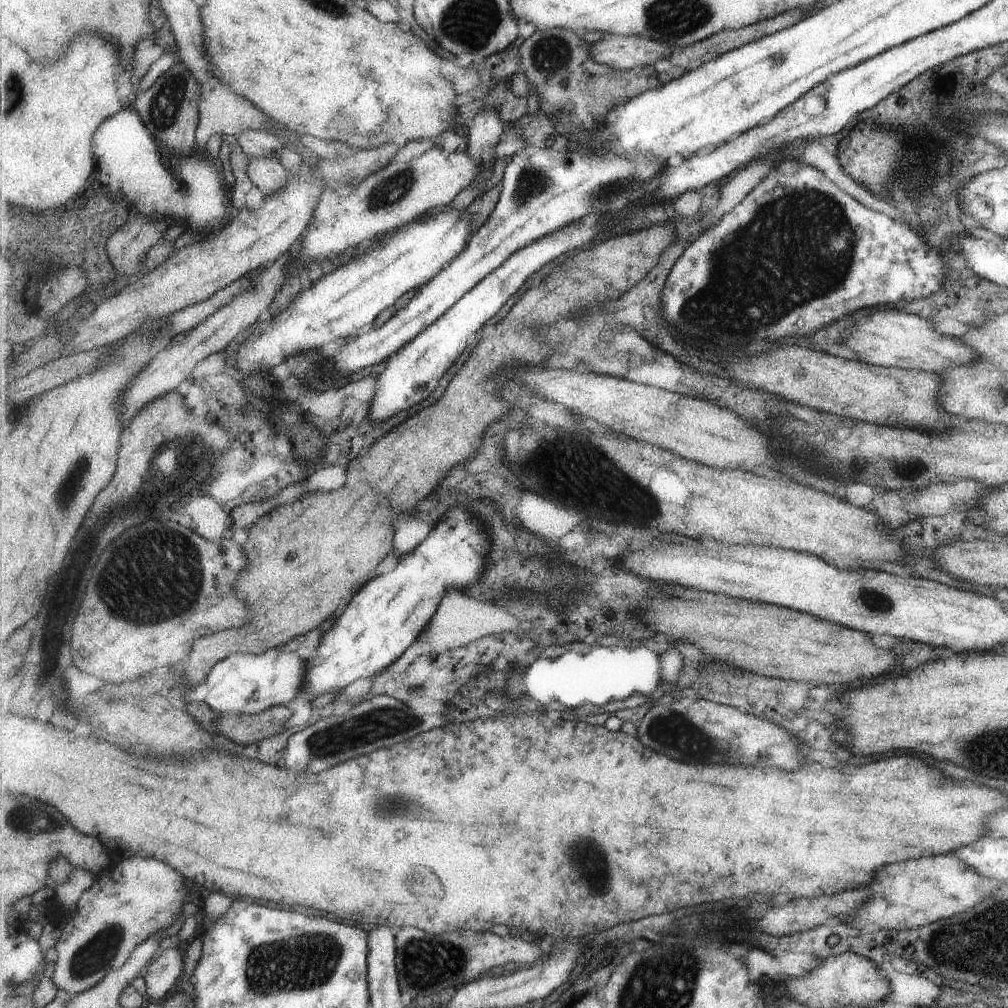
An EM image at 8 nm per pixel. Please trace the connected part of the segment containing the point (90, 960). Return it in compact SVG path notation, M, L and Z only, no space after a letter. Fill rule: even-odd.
M129 858L117 866L107 867L100 880L82 893L74 917L64 926L62 937L55 946L58 957L53 970L53 981L57 988L65 990L71 996L88 991L112 970L121 968L132 957L135 949L157 930L173 930L177 927L186 903L186 884L185 878L177 870L157 858Z

